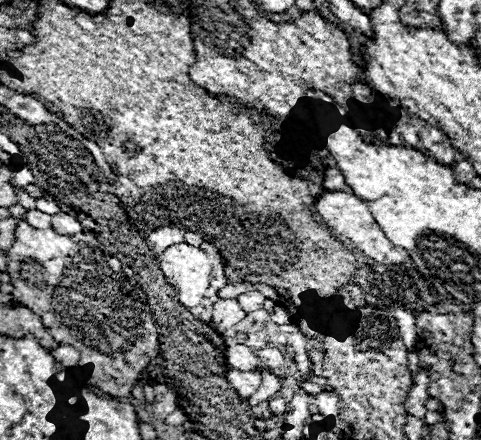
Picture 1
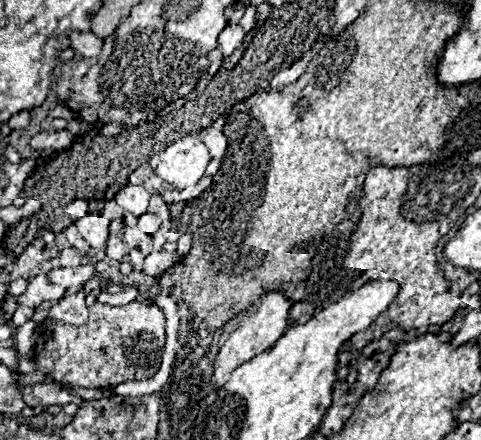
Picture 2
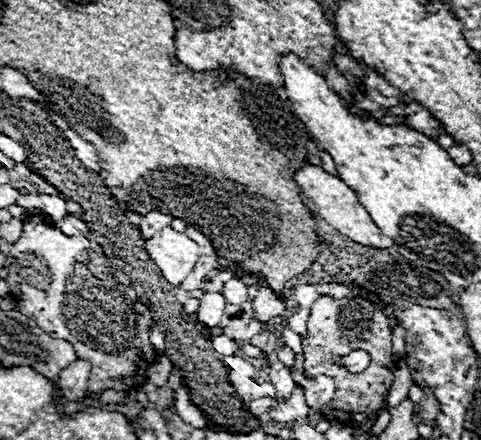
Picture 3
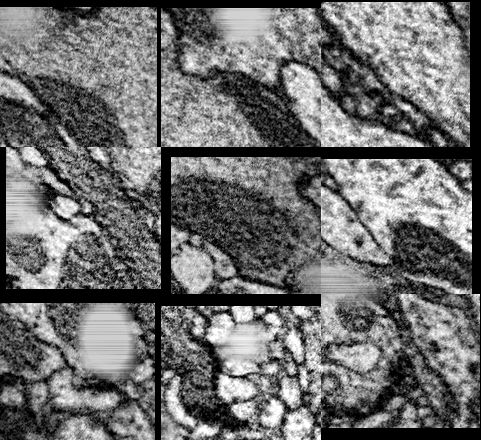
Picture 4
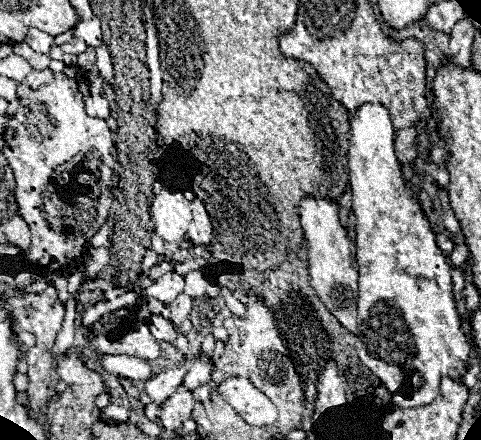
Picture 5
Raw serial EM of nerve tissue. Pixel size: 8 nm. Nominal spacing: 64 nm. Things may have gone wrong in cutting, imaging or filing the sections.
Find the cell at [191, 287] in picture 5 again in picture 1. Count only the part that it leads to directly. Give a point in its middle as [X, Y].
[253, 300]

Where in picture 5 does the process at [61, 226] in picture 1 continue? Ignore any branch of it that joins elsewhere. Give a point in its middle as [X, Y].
[96, 104]

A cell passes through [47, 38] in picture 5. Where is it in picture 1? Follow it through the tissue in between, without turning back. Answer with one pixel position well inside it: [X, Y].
[1, 192]

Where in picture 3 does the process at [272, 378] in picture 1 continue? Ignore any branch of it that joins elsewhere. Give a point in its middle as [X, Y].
[261, 406]

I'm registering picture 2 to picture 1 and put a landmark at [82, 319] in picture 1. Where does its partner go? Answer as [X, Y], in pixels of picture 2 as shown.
[130, 59]

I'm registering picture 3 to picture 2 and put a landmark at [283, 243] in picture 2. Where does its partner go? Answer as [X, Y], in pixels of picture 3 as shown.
[256, 158]

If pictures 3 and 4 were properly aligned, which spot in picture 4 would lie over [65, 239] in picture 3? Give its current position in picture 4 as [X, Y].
[60, 226]

